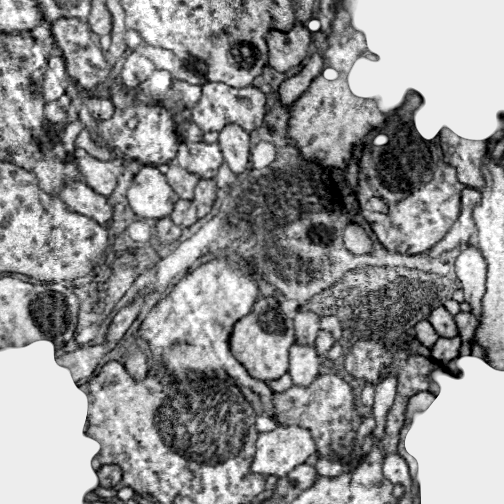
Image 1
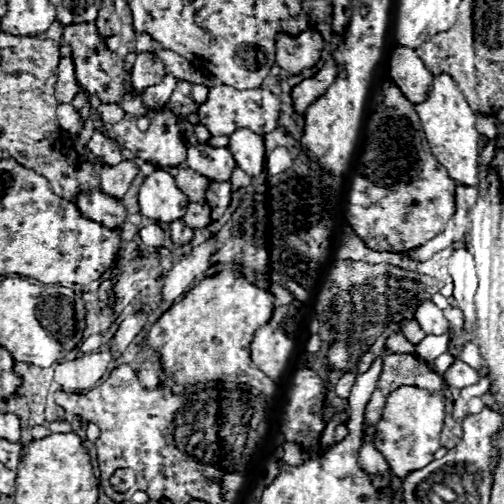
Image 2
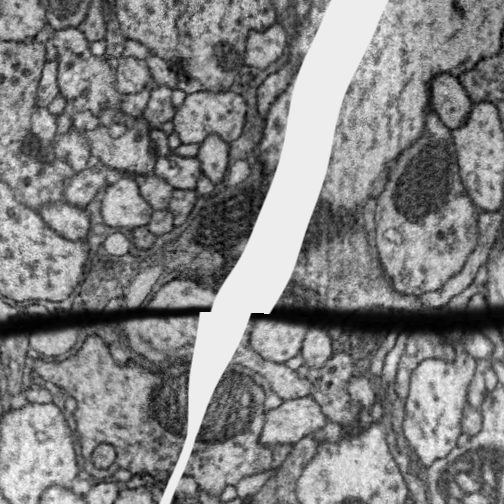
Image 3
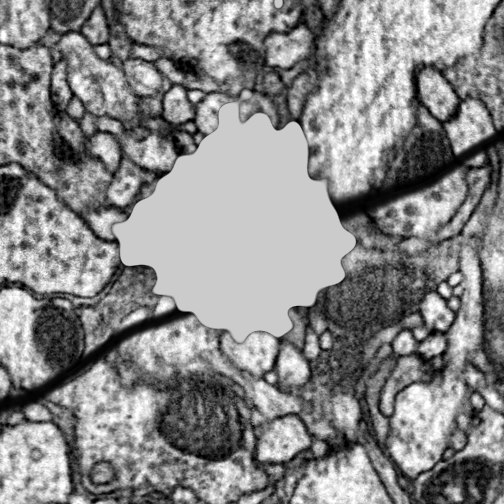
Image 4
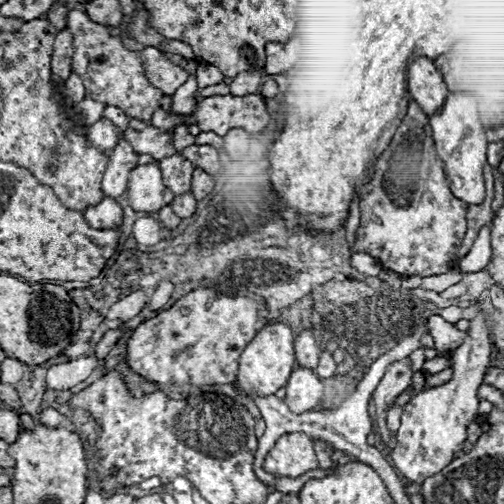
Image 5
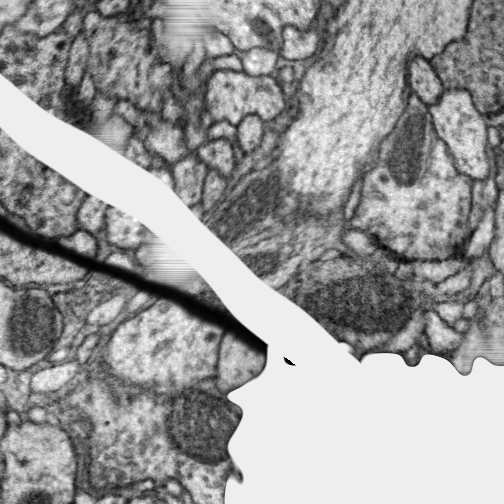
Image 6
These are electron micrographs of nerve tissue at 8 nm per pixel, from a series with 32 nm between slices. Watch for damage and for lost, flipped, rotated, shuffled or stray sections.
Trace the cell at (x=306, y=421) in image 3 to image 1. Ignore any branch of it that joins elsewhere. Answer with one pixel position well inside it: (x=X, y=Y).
(x=279, y=452)

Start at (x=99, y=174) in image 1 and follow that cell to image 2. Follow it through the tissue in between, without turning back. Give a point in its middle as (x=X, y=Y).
(x=116, y=182)

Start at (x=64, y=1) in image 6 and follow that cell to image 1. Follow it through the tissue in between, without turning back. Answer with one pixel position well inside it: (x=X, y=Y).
(x=17, y=10)

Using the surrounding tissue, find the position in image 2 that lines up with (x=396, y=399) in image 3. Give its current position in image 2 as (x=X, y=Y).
(x=366, y=418)

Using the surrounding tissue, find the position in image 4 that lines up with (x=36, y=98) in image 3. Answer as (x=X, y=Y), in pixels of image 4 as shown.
(x=51, y=102)

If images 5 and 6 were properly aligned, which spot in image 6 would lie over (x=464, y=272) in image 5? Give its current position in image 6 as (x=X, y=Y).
(x=466, y=258)

